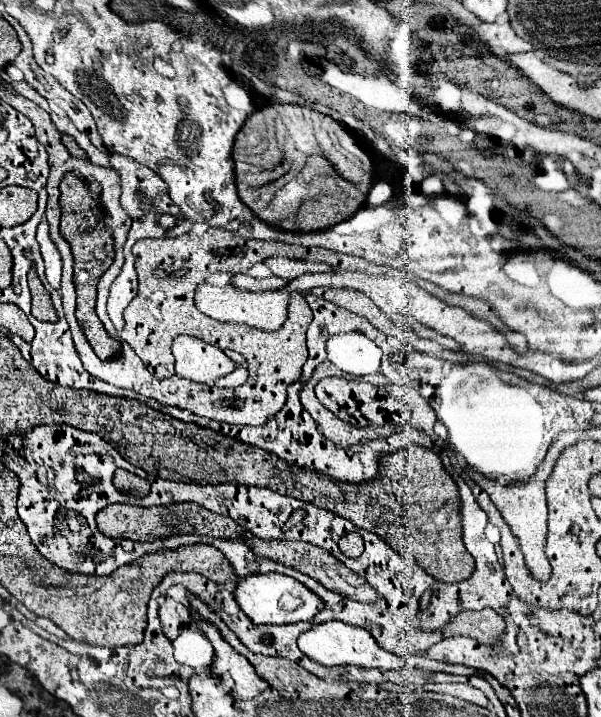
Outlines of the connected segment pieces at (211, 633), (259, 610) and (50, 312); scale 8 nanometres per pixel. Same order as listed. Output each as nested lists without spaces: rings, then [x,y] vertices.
[[[196,615],[196,623],[206,633],[206,637],[210,639],[210,643],[214,647],[214,653],[216,653],[216,659],[212,663],[212,673],[216,677],[226,673],[226,675],[230,675],[234,679],[232,695],[236,699],[244,699],[244,701],[254,699],[262,689],[270,687],[262,677],[256,675],[254,667],[220,637],[216,627],[206,623],[200,615]]]
[[[280,573],[244,577],[236,583],[232,595],[238,607],[254,625],[288,625],[298,621],[310,621],[324,607],[324,603],[310,589],[306,589],[296,579]]]
[[[32,269],[28,273],[28,285],[30,285],[30,293],[32,293],[32,303],[38,305],[40,313],[44,313],[44,319],[46,321],[56,321],[58,317],[54,317],[56,309],[52,305],[52,299],[50,299],[50,293],[44,289],[44,285],[40,283],[38,275],[36,275],[36,269]]]

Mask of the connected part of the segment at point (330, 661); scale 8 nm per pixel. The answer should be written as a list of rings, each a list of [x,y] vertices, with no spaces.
[[[326,621],[320,625],[312,625],[312,629],[304,631],[298,637],[298,649],[304,655],[308,655],[312,661],[326,665],[326,667],[358,665],[358,667],[378,667],[378,669],[402,669],[410,665],[408,659],[402,659],[402,657],[396,657],[384,651],[366,629],[344,625],[340,621]]]

